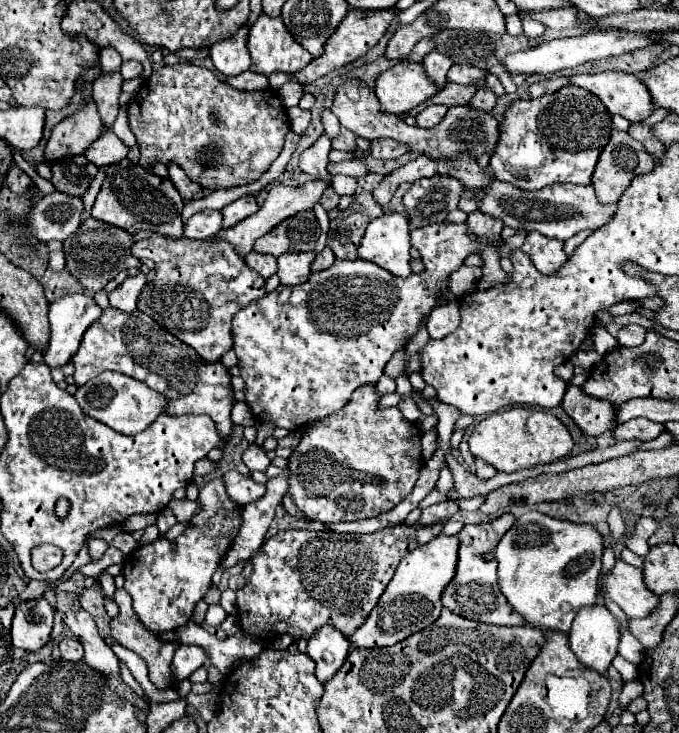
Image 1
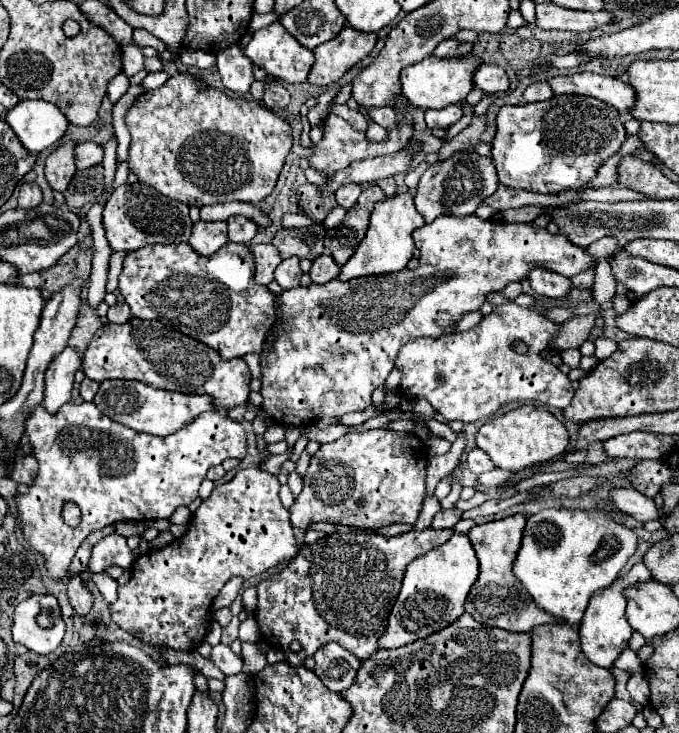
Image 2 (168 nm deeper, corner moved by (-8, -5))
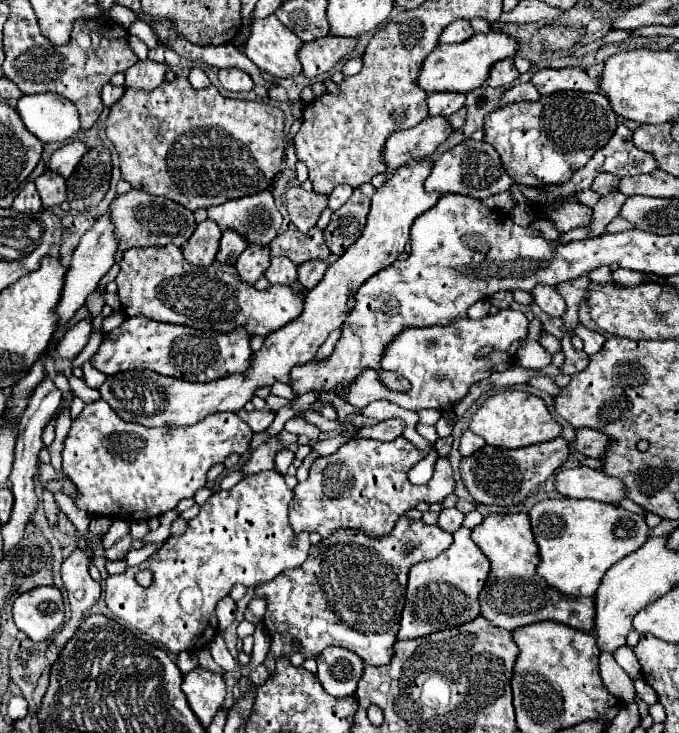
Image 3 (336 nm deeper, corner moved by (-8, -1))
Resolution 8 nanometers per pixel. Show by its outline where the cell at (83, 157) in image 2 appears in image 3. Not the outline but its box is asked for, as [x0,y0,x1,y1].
[49,141,87,177]

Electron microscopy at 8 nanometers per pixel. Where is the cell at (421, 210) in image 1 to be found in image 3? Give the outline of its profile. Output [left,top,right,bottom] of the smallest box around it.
[425,139,515,199]

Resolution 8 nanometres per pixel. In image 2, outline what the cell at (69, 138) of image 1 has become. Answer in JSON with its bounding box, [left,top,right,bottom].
[45,141,75,191]

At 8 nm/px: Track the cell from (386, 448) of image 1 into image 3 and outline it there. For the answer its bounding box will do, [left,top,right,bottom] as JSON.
[289,437,455,539]

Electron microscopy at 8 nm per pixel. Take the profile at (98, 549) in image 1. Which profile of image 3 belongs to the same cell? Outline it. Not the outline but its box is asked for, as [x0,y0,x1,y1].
[103,519,129,549]

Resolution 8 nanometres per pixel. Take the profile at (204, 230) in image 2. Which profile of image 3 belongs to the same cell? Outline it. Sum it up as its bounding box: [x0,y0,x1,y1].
[181,219,221,267]

